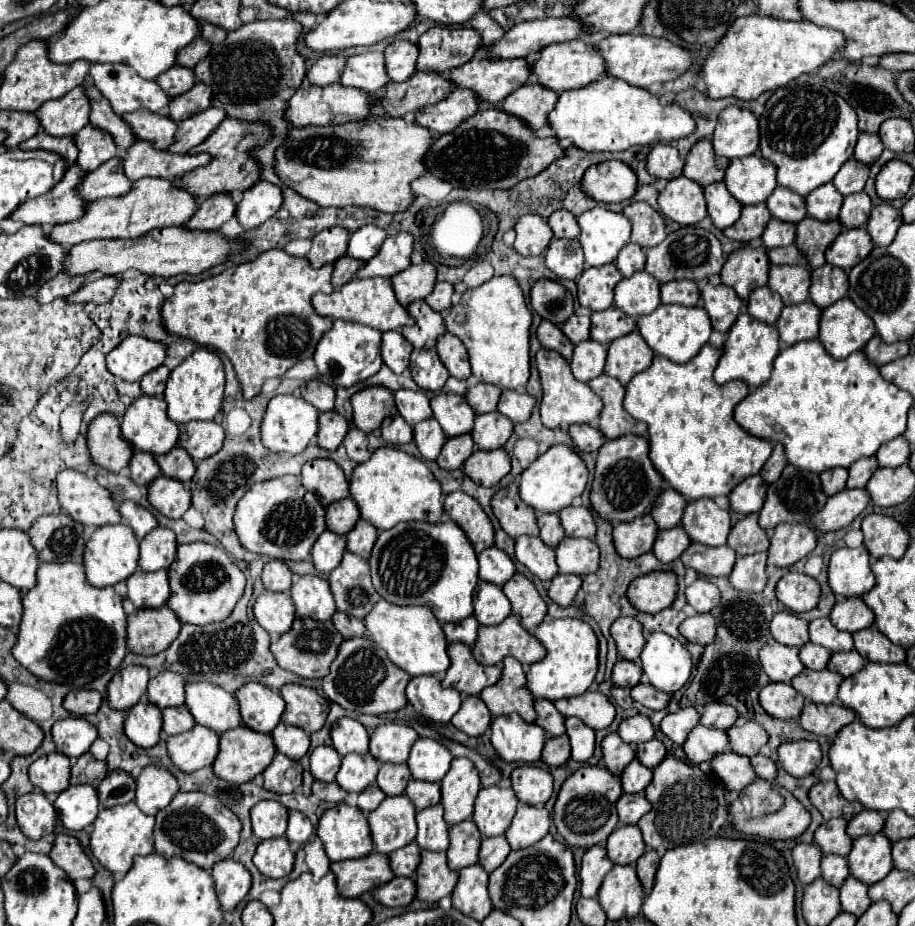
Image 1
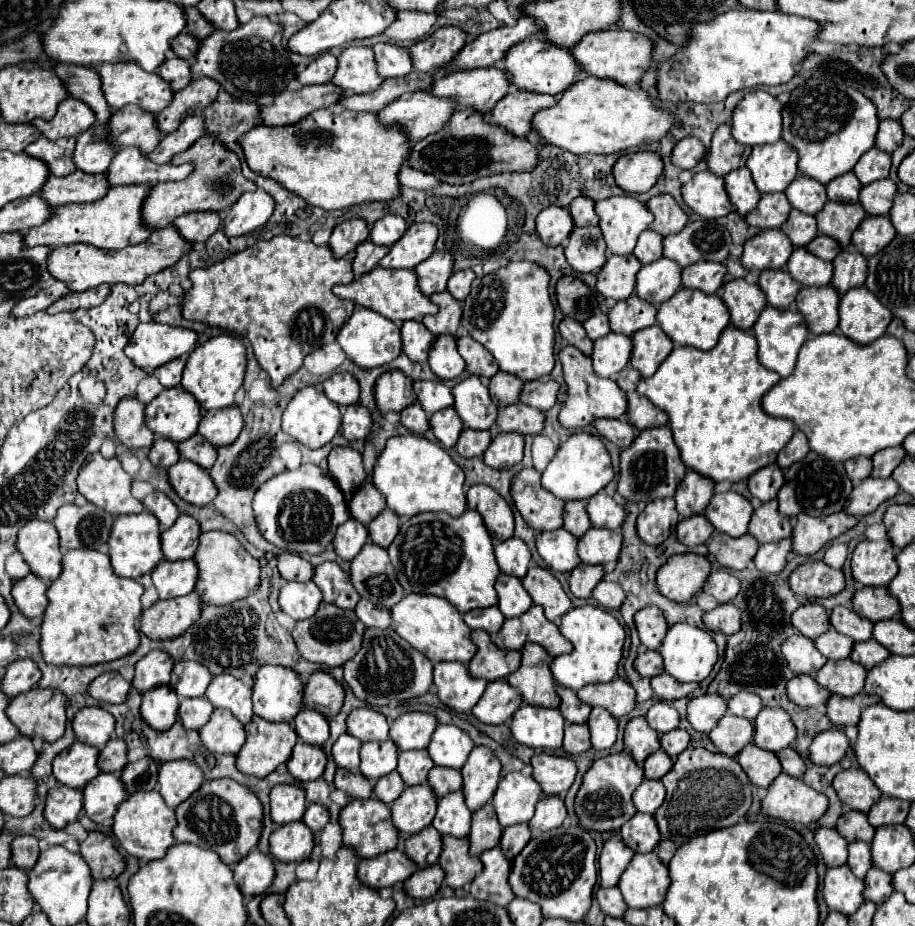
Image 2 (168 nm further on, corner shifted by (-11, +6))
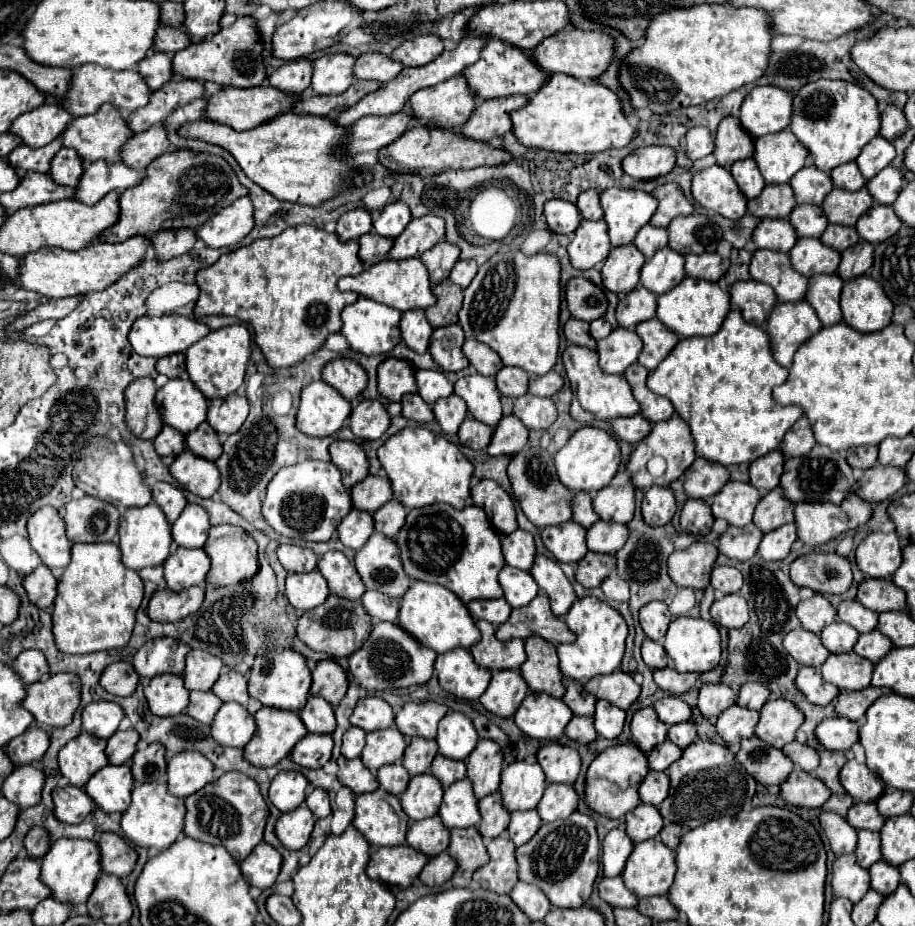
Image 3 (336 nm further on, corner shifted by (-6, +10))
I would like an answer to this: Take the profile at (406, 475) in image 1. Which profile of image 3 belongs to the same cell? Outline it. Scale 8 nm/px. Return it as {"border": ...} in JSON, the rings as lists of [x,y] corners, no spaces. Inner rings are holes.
{"border":[[[405,427],[397,435],[389,437],[379,449],[379,461],[391,479],[393,497],[403,501],[407,509],[449,503],[457,509],[463,509],[469,501],[473,463],[459,451],[455,443],[445,439],[439,433],[433,433],[425,427]]]}

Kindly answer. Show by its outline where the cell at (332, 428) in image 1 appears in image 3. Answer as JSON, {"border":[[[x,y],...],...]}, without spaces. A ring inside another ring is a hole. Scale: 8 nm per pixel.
{"border":[[[365,399],[351,411],[351,431],[359,439],[379,439],[391,423],[391,417],[381,401]]]}

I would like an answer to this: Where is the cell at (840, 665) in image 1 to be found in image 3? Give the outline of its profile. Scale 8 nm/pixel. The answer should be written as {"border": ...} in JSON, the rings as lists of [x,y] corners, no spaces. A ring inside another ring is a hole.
{"border":[[[871,631],[871,633],[863,633],[855,645],[855,653],[877,663],[881,657],[885,657],[889,651],[893,649],[893,643],[889,637],[885,637],[879,631]]]}

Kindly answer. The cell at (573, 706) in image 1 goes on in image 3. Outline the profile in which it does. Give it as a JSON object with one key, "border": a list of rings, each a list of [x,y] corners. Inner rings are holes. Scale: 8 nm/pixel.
{"border":[[[621,669],[613,671],[611,675],[593,677],[585,685],[585,689],[589,693],[593,693],[597,699],[607,699],[613,705],[619,705],[621,709],[629,709],[631,703],[641,693],[641,687],[635,683],[635,679],[629,673],[621,671]]]}

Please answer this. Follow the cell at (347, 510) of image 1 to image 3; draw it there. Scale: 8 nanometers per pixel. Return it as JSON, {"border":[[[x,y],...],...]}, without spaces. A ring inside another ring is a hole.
{"border":[[[367,475],[361,483],[357,483],[351,489],[353,497],[353,507],[363,509],[369,513],[375,513],[379,507],[383,507],[391,499],[381,499],[383,495],[391,495],[391,481],[381,477],[381,475]]]}

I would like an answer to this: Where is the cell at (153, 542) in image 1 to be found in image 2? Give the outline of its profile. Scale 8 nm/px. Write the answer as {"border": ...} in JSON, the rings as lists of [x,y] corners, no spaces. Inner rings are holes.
{"border":[[[180,515],[176,523],[162,531],[162,553],[166,561],[178,561],[178,559],[192,559],[196,545],[198,545],[200,525],[194,517]]]}

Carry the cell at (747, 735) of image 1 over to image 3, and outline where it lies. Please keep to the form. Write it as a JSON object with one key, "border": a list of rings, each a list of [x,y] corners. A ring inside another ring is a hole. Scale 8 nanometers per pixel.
{"border":[[[771,699],[761,707],[761,719],[755,727],[755,735],[781,749],[795,739],[795,731],[803,721],[803,713],[791,701]]]}

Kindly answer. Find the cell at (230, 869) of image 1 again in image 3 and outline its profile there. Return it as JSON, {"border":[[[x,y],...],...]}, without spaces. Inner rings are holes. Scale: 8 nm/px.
{"border":[[[259,843],[253,853],[241,863],[241,871],[243,871],[243,877],[253,885],[253,887],[259,887],[259,889],[267,889],[275,883],[279,871],[281,871],[281,853],[271,847],[269,843]]]}

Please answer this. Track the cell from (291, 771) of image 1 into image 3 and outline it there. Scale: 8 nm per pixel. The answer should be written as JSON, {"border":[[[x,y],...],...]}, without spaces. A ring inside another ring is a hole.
{"border":[[[307,733],[295,745],[291,759],[305,769],[321,769],[331,759],[331,751],[333,751],[331,735],[311,735],[311,733]]]}

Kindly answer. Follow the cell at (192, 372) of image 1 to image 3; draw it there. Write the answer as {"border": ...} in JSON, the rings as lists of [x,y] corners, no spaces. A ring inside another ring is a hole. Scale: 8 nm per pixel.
{"border":[[[227,325],[217,331],[211,331],[207,337],[191,345],[185,353],[187,357],[187,373],[191,381],[203,391],[207,399],[227,397],[235,393],[243,385],[245,369],[251,357],[251,333],[247,325]]]}

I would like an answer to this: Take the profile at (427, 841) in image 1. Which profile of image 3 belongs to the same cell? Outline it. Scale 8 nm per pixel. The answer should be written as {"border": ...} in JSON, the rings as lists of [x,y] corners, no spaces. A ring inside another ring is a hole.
{"border":[[[465,777],[445,789],[439,815],[449,829],[475,827],[481,821],[481,813],[479,813],[477,803],[479,801],[475,799],[473,783]]]}

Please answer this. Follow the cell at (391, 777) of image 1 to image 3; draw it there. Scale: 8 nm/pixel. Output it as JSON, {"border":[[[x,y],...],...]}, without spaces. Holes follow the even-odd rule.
{"border":[[[413,737],[403,753],[403,765],[411,775],[427,773],[431,761],[437,755],[437,741],[425,737]]]}

